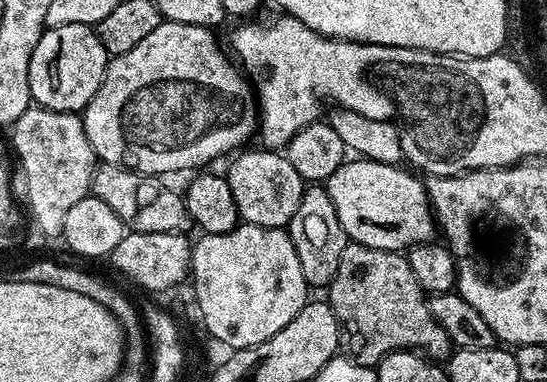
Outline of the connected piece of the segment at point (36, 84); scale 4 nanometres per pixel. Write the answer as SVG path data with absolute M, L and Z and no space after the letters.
M62 24L56 28L47 28L41 34L41 42L37 42L37 50L33 50L33 58L29 58L29 90L32 101L40 108L82 113L87 103L93 98L93 94L97 94L101 86L108 59L105 46L101 46L99 36L92 25Z

